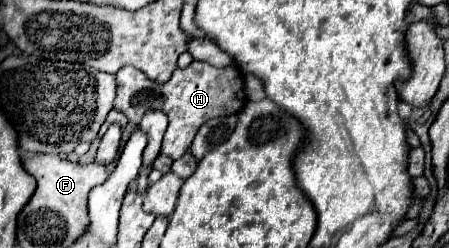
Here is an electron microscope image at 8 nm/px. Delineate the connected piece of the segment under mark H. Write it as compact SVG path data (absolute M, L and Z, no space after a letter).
M196 60L186 68L176 68L166 84L150 80L144 72L136 70L134 66L124 66L116 74L116 84L118 84L118 94L114 100L114 108L120 110L128 118L128 122L138 126L148 110L160 110L168 116L168 130L164 134L162 154L170 156L172 160L184 156L184 152L190 148L196 132L204 122L220 116L238 114L246 102L244 80L238 68L234 66L216 68L208 62L196 62Z

